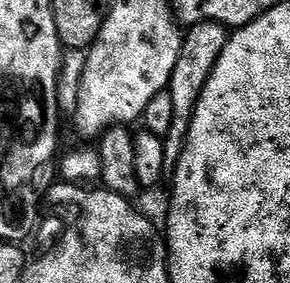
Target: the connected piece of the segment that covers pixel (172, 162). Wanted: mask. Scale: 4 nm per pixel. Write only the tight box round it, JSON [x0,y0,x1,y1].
[163,21,229,175]

